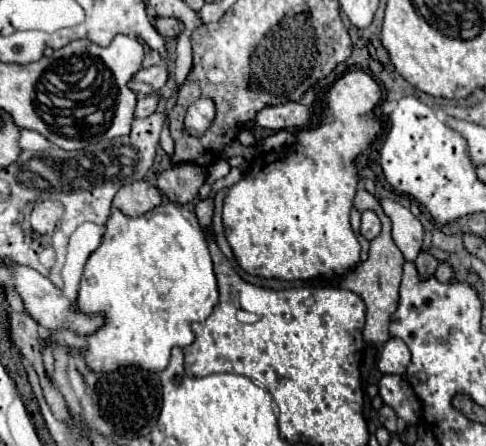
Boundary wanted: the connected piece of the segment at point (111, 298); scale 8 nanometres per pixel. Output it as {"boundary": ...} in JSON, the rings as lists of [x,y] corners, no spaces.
{"boundary":[[[165,201],[139,218],[125,216],[115,208],[105,228],[107,230],[101,246],[97,252],[93,252],[93,256],[89,256],[85,264],[77,296],[79,310],[105,312],[105,326],[93,336],[87,336],[87,346],[83,348],[85,360],[93,370],[109,372],[113,368],[133,364],[151,372],[161,372],[169,364],[173,346],[185,348],[193,344],[195,334],[191,324],[205,320],[219,300],[203,226],[189,208]]]}

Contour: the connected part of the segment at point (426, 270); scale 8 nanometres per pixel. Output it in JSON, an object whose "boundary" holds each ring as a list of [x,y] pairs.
{"boundary":[[[421,250],[419,256],[417,256],[417,260],[415,260],[415,264],[417,264],[419,276],[421,276],[421,278],[427,278],[427,276],[431,276],[431,274],[435,272],[435,268],[437,268],[437,258],[435,258],[429,250]]]}

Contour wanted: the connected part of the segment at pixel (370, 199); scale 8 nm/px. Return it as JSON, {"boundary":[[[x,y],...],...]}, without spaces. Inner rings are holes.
{"boundary":[[[359,186],[353,206],[359,212],[377,210],[377,214],[381,218],[381,224],[383,224],[383,230],[371,242],[369,258],[341,278],[341,288],[351,290],[351,292],[355,292],[355,294],[359,294],[363,298],[363,302],[367,306],[367,322],[365,322],[365,330],[363,330],[365,340],[375,344],[375,346],[383,346],[391,338],[389,336],[389,322],[391,322],[393,312],[399,306],[399,282],[401,282],[401,272],[403,272],[401,266],[403,266],[405,258],[403,258],[401,250],[395,246],[395,242],[391,238],[391,220],[389,220],[389,216],[385,212],[379,212],[379,200],[375,196],[371,196],[363,186]]]}

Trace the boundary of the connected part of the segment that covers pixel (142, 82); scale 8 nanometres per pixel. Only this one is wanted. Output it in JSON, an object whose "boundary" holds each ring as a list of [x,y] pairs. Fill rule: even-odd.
{"boundary":[[[161,62],[161,64],[155,64],[151,68],[145,68],[145,70],[139,70],[133,80],[129,82],[129,86],[139,92],[139,96],[147,96],[151,90],[161,90],[165,86],[169,78],[169,70],[167,66]]]}

